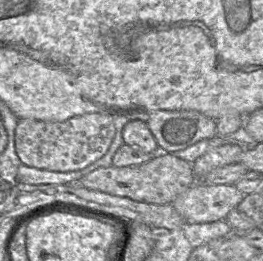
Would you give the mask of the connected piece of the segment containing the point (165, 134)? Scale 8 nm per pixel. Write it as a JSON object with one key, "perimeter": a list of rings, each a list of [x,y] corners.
{"perimeter":[[[158,110],[148,113],[146,122],[155,137],[160,152],[174,153],[203,140],[216,136],[216,121],[194,110]]]}

